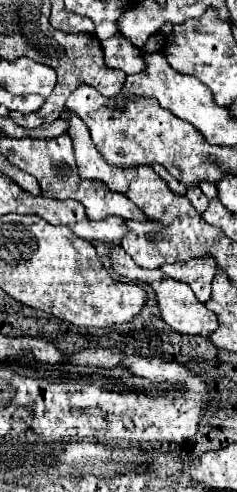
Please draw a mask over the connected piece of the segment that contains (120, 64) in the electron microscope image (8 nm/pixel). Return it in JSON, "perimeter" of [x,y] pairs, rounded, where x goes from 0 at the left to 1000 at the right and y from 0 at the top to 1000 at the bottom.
{"perimeter":[[[489,71],[447,79],[430,87],[439,104],[439,124],[464,140],[506,140],[532,152],[549,148],[591,148],[616,136],[616,124],[599,124],[599,112],[616,108],[599,96],[565,96],[523,71]]]}

